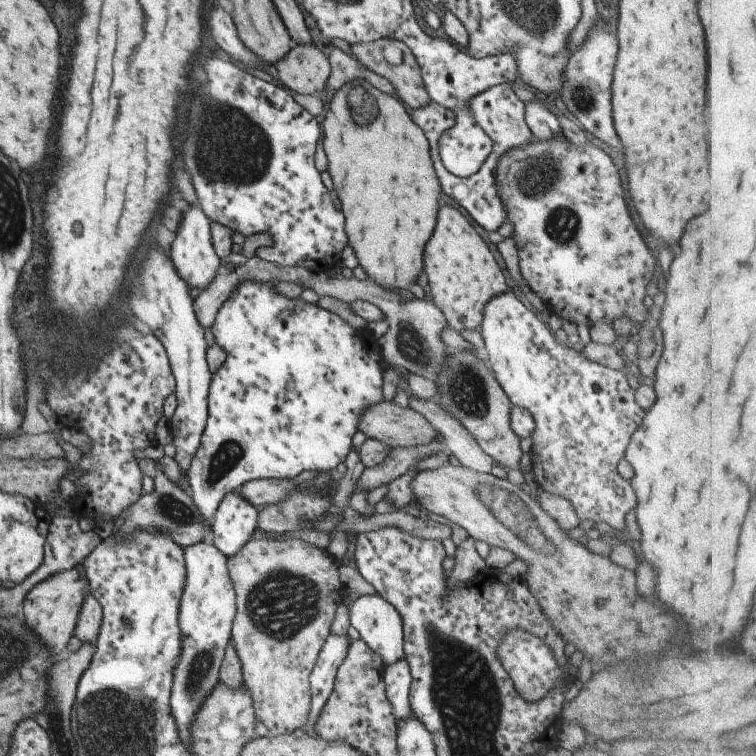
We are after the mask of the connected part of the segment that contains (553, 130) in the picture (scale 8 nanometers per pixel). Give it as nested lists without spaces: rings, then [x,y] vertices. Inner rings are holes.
[[[534,100],[526,104],[525,119],[531,133],[538,141],[552,141],[553,139],[565,140],[565,134],[559,118],[546,108],[549,102]]]

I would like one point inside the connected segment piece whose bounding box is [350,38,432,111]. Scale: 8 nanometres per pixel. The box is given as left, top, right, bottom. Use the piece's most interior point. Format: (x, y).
(393, 60)

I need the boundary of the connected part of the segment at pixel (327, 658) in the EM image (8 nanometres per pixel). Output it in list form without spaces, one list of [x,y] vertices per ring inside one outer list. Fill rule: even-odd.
[[[332,633],[319,652],[315,667],[309,678],[311,688],[309,721],[303,728],[305,734],[311,737],[318,738],[318,734],[315,732],[315,722],[328,697],[332,694],[338,667],[348,656],[350,643],[351,639],[347,634],[335,635]]]

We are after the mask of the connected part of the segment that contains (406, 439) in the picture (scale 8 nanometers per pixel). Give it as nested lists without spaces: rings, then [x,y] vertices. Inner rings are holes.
[[[391,397],[367,409],[359,430],[391,448],[424,447],[437,438],[437,430],[423,414],[397,406]]]

